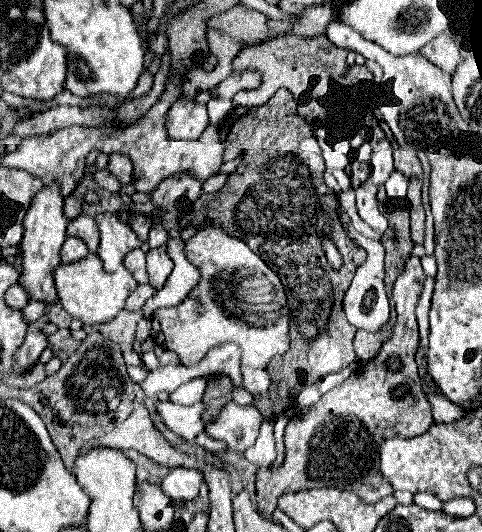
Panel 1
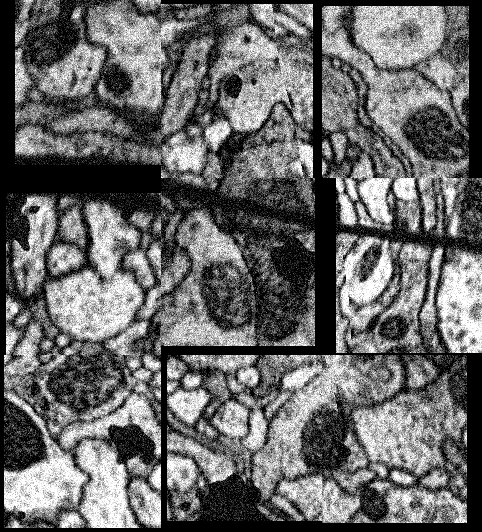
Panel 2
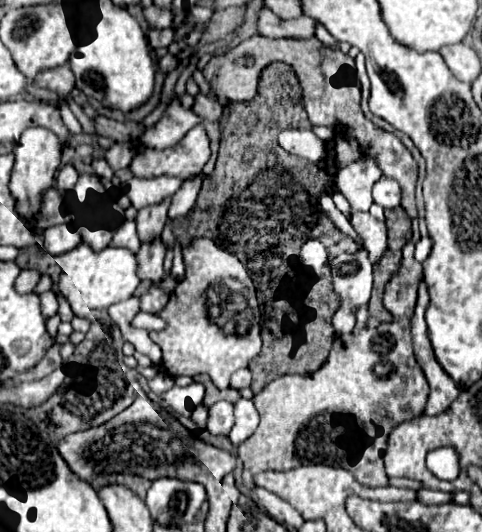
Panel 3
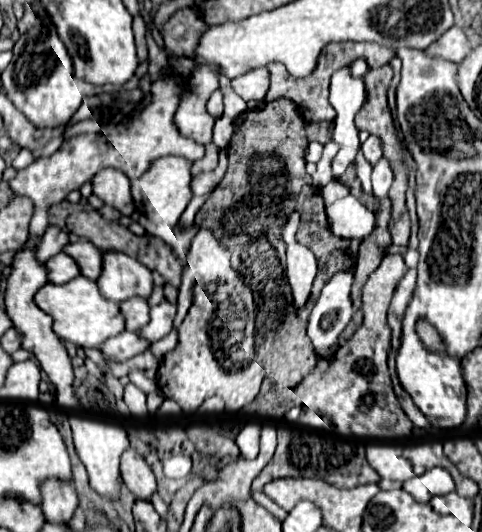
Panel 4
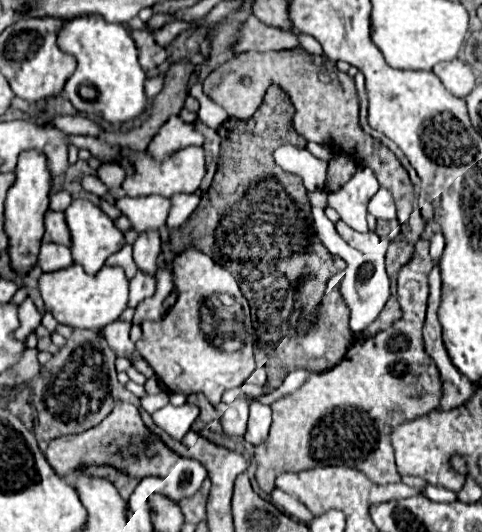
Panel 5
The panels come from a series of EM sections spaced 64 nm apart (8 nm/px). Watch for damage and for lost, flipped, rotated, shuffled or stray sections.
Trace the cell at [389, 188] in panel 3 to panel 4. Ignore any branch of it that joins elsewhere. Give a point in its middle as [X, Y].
[382, 177]

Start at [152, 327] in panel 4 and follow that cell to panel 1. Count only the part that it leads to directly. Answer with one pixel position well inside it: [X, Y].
[159, 266]

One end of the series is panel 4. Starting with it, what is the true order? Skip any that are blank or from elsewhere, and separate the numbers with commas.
4, 1, 2, 5, 3

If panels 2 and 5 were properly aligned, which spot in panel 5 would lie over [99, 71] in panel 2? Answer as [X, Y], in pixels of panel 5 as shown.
[67, 76]

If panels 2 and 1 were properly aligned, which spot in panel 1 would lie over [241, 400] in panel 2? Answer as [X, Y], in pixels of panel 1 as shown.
[251, 407]

